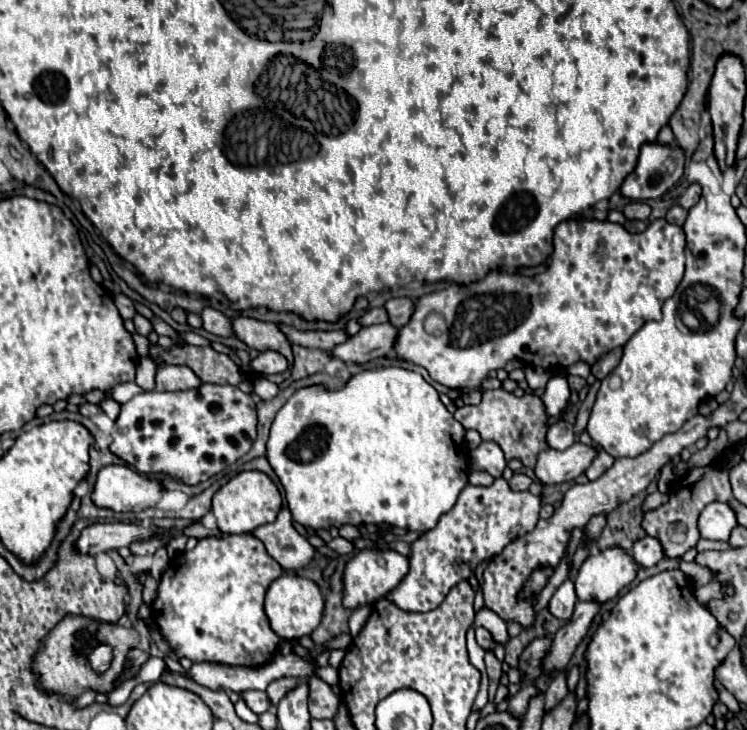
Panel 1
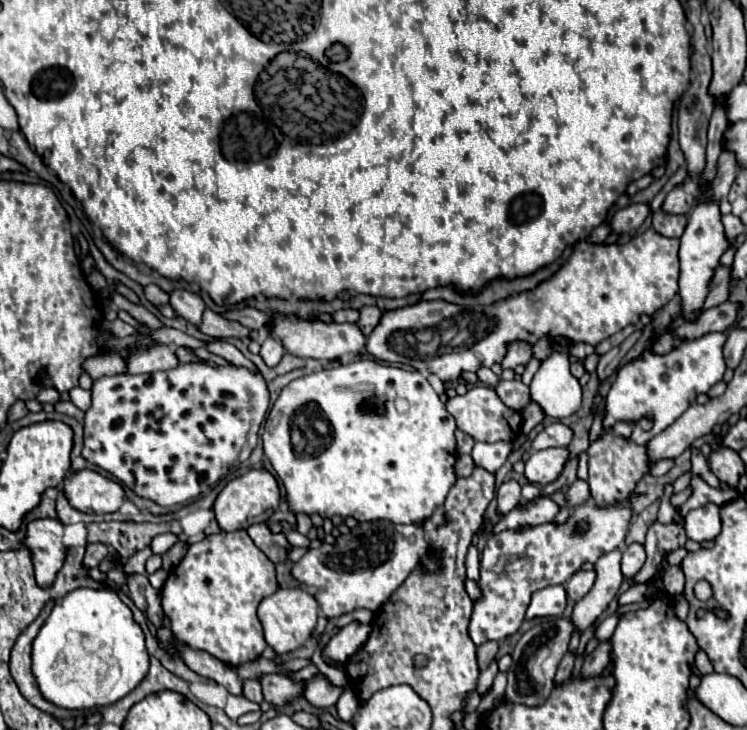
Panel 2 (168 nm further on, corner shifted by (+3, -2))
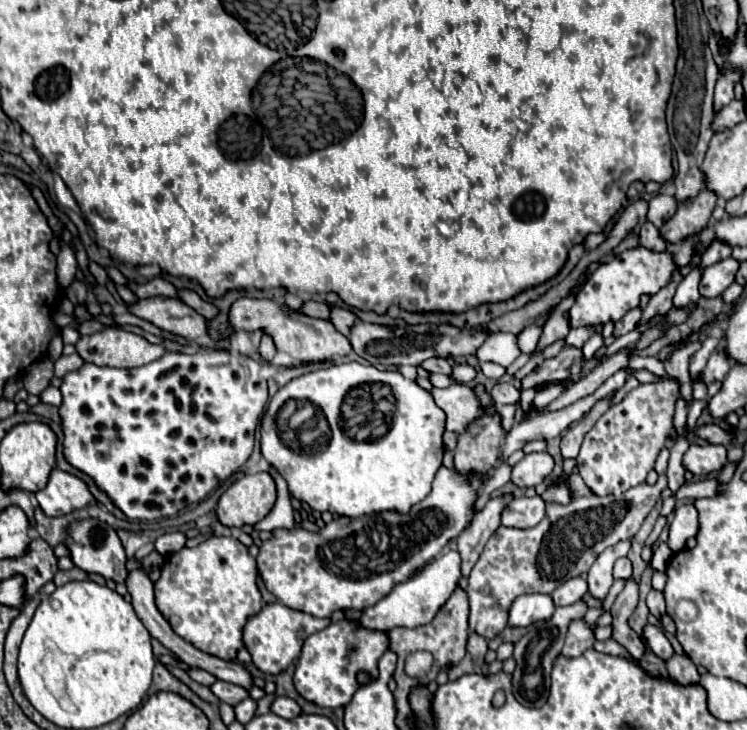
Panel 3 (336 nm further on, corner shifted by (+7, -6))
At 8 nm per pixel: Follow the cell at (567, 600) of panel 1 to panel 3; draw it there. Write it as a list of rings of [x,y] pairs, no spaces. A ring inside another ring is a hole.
[[[522,594],[510,604],[510,614],[508,614],[508,626],[530,626],[538,620],[548,620],[554,614],[554,602],[546,594]]]

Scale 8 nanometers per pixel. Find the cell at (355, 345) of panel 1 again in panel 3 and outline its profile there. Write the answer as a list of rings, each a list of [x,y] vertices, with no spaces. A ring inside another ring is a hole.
[[[238,298],[228,310],[228,322],[234,330],[254,332],[262,328],[266,334],[274,338],[274,344],[280,352],[288,352],[292,358],[300,362],[324,362],[332,356],[346,356],[352,352],[352,346],[346,336],[342,336],[328,320],[310,318],[290,310],[288,306],[280,306],[272,300],[256,300],[256,298]]]

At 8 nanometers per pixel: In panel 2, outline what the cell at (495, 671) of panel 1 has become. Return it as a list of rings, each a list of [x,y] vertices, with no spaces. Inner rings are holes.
[[[484,642],[478,646],[478,666],[480,670],[486,670],[490,666],[490,662],[496,658],[498,652],[498,644],[496,642]]]

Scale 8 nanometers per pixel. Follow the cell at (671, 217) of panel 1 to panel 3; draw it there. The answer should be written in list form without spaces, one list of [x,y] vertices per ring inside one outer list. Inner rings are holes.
[[[644,222],[644,224],[642,224],[642,228],[640,228],[640,232],[638,232],[638,238],[640,238],[640,244],[642,244],[644,248],[648,248],[648,250],[662,252],[662,250],[668,248],[668,242],[662,240],[658,228],[656,228],[654,224],[650,224],[650,222]]]

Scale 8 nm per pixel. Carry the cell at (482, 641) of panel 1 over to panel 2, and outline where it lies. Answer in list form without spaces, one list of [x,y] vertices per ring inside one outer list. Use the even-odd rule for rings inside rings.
[[[580,504],[570,512],[570,518],[566,524],[556,526],[556,524],[540,524],[524,532],[514,532],[514,530],[504,530],[500,534],[494,534],[480,560],[480,588],[482,588],[482,600],[474,604],[472,620],[470,620],[470,638],[474,640],[476,646],[488,640],[504,640],[512,636],[520,624],[526,618],[526,606],[530,604],[530,598],[536,590],[542,590],[552,584],[564,584],[574,572],[580,570],[584,562],[596,562],[602,554],[608,554],[624,544],[624,538],[628,534],[628,528],[632,524],[632,510],[622,508],[622,506],[612,506],[612,508],[596,508],[594,504]]]

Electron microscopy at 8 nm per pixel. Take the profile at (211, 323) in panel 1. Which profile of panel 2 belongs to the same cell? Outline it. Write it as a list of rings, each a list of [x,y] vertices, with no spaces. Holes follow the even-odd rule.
[[[174,290],[170,292],[170,306],[176,310],[178,316],[186,318],[188,322],[196,324],[202,322],[202,314],[204,314],[204,302],[198,294],[186,292],[186,290]]]

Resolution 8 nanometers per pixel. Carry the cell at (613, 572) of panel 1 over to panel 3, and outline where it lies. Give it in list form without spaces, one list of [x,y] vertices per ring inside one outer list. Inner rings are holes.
[[[572,578],[572,580],[564,582],[562,586],[558,586],[558,590],[552,592],[552,600],[554,600],[554,606],[570,606],[570,604],[578,602],[586,592],[588,592],[586,580]]]

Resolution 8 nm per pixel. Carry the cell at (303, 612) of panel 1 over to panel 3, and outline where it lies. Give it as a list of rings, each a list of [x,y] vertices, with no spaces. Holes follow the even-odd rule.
[[[274,602],[274,604],[266,604],[256,616],[248,620],[248,624],[244,626],[242,640],[258,670],[262,670],[264,674],[280,674],[300,656],[304,640],[310,634],[326,628],[328,624],[330,618],[314,618],[306,612],[298,612],[280,602]]]

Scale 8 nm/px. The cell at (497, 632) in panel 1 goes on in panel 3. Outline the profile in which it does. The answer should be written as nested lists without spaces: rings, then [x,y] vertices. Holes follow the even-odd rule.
[[[448,550],[440,554],[438,558],[434,558],[430,564],[426,564],[418,574],[414,574],[406,582],[400,582],[398,586],[394,586],[394,590],[390,590],[386,598],[366,608],[360,622],[366,628],[384,630],[384,632],[396,626],[416,628],[416,626],[428,624],[436,616],[436,612],[444,606],[444,602],[450,598],[450,594],[456,590],[458,580],[460,580],[460,558],[456,550]]]

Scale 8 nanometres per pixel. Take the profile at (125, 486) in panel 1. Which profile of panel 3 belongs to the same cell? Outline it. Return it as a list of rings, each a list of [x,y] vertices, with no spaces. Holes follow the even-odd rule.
[[[54,468],[46,488],[36,492],[36,500],[46,516],[64,516],[72,510],[84,508],[94,498],[80,478]]]

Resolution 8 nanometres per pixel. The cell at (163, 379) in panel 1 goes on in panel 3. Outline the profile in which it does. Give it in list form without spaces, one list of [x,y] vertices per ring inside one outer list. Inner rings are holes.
[[[106,328],[90,336],[82,336],[76,350],[84,362],[112,368],[136,368],[158,360],[166,350],[160,344],[152,344],[146,338],[124,332],[118,328]]]

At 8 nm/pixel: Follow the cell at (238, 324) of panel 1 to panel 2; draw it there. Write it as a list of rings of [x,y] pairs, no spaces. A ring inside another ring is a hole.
[[[210,308],[204,310],[204,316],[202,316],[202,326],[200,330],[212,338],[240,338],[244,342],[250,342],[250,330],[246,326],[242,326],[240,322],[234,322],[234,320],[228,320],[228,318],[222,318],[220,314],[212,312]]]

